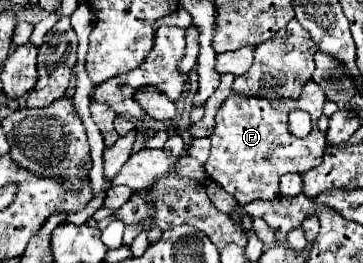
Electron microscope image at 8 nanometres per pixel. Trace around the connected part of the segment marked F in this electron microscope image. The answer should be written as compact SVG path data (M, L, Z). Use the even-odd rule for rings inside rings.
M312 80L304 86L302 96L294 102L266 102L264 98L238 98L238 94L232 94L216 114L216 130L210 136L212 148L204 170L242 206L254 200L276 198L280 194L278 184L282 174L304 174L322 162L326 152L326 138L322 138L316 122L322 116L324 100L326 96ZM292 110L306 110L312 116L312 132L306 138L296 138L288 132L286 116Z

